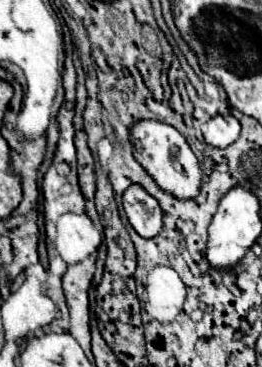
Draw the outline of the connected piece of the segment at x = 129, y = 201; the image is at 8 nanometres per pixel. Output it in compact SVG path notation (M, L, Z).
M132 185L124 191L122 205L130 225L144 239L152 239L162 229L162 209L158 201L148 195L140 185Z

